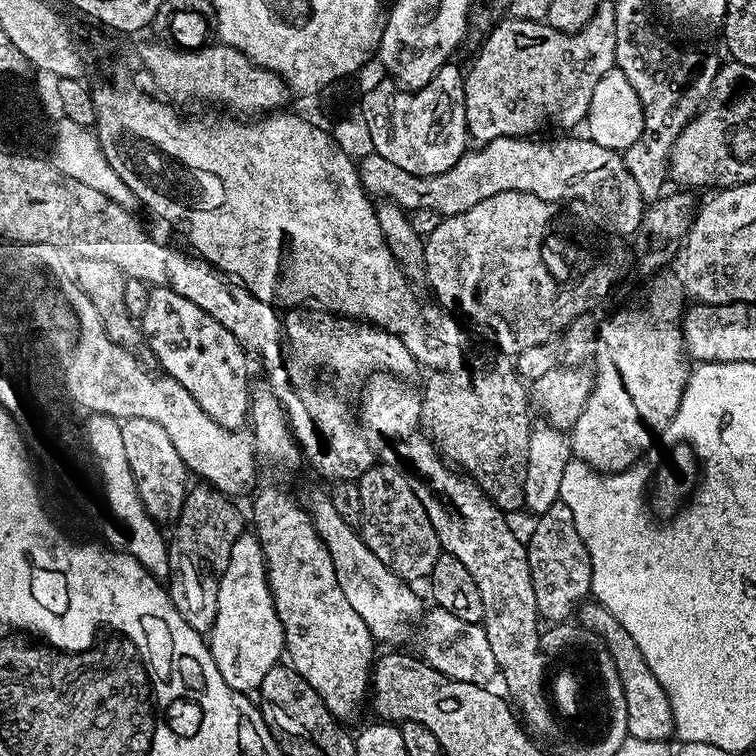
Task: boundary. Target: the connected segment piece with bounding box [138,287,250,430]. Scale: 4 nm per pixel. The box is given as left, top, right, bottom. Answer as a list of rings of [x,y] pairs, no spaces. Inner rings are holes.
[[[153,287],[138,323],[143,343],[148,343],[149,350],[164,367],[161,368],[163,375],[173,376],[186,386],[194,402],[198,402],[218,426],[233,430],[245,427],[250,416],[249,357],[222,322],[214,322],[214,318],[210,318],[206,310],[194,306],[190,298],[182,298],[182,294],[174,294],[169,288]]]

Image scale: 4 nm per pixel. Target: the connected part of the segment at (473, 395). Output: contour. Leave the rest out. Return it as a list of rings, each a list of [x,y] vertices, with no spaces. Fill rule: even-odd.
[[[499,350],[491,351],[473,366],[472,373],[465,370],[436,370],[429,375],[432,377],[420,392],[420,423],[436,445],[436,451],[449,465],[471,476],[472,481],[499,506],[501,512],[513,514],[524,508],[526,458],[530,458],[530,434],[534,419],[528,413],[529,389],[516,373],[513,357]]]

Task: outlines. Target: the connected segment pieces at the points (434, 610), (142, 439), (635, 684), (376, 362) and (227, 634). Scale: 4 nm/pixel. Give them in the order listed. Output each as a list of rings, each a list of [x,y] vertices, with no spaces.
[[[432,606],[423,613],[422,619],[418,624],[418,636],[420,632],[420,649],[419,655],[427,664],[434,666],[434,670],[438,670],[442,674],[446,674],[446,678],[454,678],[458,682],[470,682],[471,684],[491,685],[498,676],[498,669],[494,662],[494,650],[490,650],[490,638],[486,638],[486,630],[483,623],[471,624],[470,622],[462,622],[462,618],[450,614],[450,610],[442,610],[441,608]]]
[[[134,418],[121,423],[122,443],[126,446],[126,459],[130,461],[130,470],[136,479],[136,489],[142,498],[142,506],[157,522],[175,522],[180,517],[184,505],[184,493],[190,487],[190,473],[185,468],[182,458],[178,458],[178,450],[174,450],[174,442],[170,442],[170,434],[158,426],[158,422],[150,422],[150,418]]]
[[[584,602],[579,605],[578,624],[586,631],[592,633],[597,641],[604,643],[608,651],[607,659],[617,668],[618,677],[621,678],[623,693],[626,696],[626,715],[629,737],[642,742],[668,742],[673,739],[676,727],[674,726],[674,714],[670,706],[670,698],[666,690],[662,690],[662,682],[654,678],[654,670],[646,666],[646,658],[642,658],[642,650],[638,650],[638,642],[630,638],[626,626],[610,614],[598,603]]]
[[[292,306],[283,313],[282,332],[286,337],[286,355],[284,360],[284,372],[288,380],[275,381],[276,397],[278,402],[284,404],[284,412],[288,416],[288,425],[292,436],[296,439],[296,445],[300,447],[301,457],[327,482],[338,480],[359,481],[366,470],[370,470],[377,463],[378,456],[364,435],[354,408],[348,405],[348,400],[328,380],[323,380],[320,375],[323,372],[332,372],[336,380],[356,380],[367,378],[374,372],[389,371],[393,376],[412,378],[418,371],[416,359],[402,346],[402,338],[390,334],[386,330],[377,328],[376,325],[363,320],[353,320],[350,316],[337,314],[331,310],[325,310],[320,306]]]
[[[241,534],[230,550],[230,562],[218,586],[218,614],[214,618],[212,631],[207,633],[206,643],[212,652],[214,666],[218,666],[218,674],[226,678],[226,686],[245,694],[255,693],[262,678],[266,678],[266,674],[270,674],[273,666],[281,663],[285,655],[282,622],[276,613],[272,591],[268,585],[268,569],[264,567],[262,546],[255,535]]]

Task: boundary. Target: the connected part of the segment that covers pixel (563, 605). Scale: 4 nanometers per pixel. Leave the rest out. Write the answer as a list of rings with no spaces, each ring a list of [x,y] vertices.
[[[558,502],[546,509],[541,516],[535,517],[534,523],[536,525],[532,528],[532,537],[527,537],[526,547],[530,578],[534,582],[536,611],[539,612],[541,621],[564,622],[591,593],[590,554],[584,548],[578,526],[574,526],[574,514],[570,514],[570,506]]]

